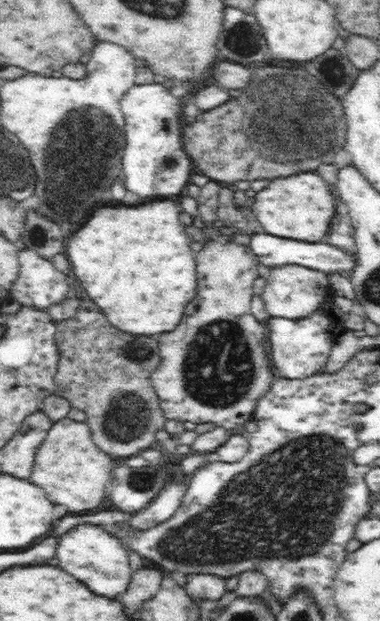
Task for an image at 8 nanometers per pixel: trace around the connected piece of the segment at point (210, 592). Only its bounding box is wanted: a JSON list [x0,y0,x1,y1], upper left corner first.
[185,573,228,603]

